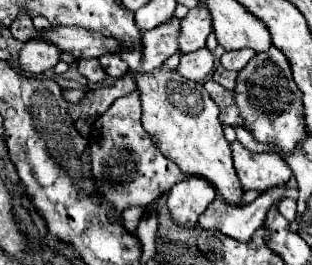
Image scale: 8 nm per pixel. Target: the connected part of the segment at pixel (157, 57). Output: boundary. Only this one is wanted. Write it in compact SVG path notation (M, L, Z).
M174 16L162 26L156 26L154 30L144 32L142 36L142 44L144 44L142 72L150 72L156 66L162 66L166 58L178 52L178 30L180 30L180 20Z

